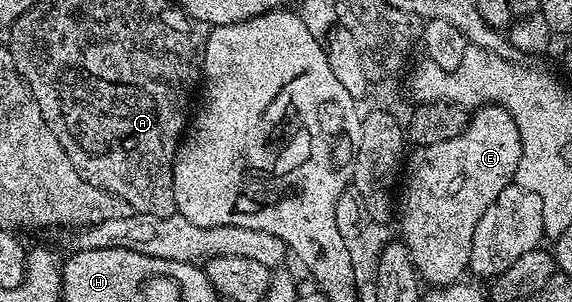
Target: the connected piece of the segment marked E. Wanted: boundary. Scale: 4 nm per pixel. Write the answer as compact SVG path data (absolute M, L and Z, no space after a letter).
M481 106L478 107L470 115L469 128L462 130L457 136L453 136L453 140L441 140L438 144L423 144L415 151L410 151L409 161L405 166L405 178L407 174L407 195L403 198L403 234L402 241L406 242L409 248L409 256L413 260L415 270L418 272L420 279L427 284L438 284L439 286L451 286L455 282L460 281L468 273L471 265L471 249L473 248L473 232L477 228L477 224L481 220L481 216L485 216L485 208L489 208L489 204L493 204L493 200L497 198L505 189L512 185L517 172L517 164L521 160L521 136L517 132L517 124L513 124L513 116L509 116L509 112L505 112L505 108L500 106Z

